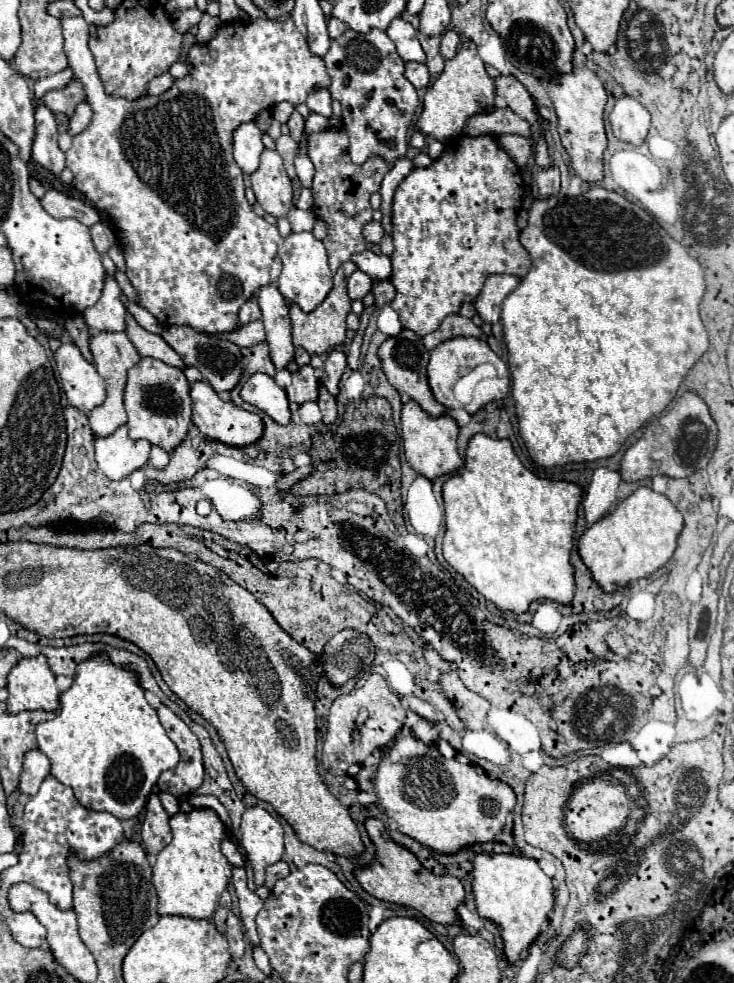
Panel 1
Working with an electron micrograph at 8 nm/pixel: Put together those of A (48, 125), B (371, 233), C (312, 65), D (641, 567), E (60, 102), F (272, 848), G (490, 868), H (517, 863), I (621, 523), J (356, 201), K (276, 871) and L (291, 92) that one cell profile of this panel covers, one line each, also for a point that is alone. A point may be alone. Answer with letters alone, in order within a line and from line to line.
A
B
C L
D I
E
F
G H
J
K

